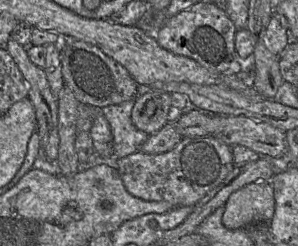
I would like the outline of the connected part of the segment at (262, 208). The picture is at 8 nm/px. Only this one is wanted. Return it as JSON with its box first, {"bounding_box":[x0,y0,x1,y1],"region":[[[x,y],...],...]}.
{"bounding_box":[223,181,275,230],"region":[[[270,181],[250,183],[233,192],[224,204],[223,225],[231,230],[269,223],[275,210]]]}

